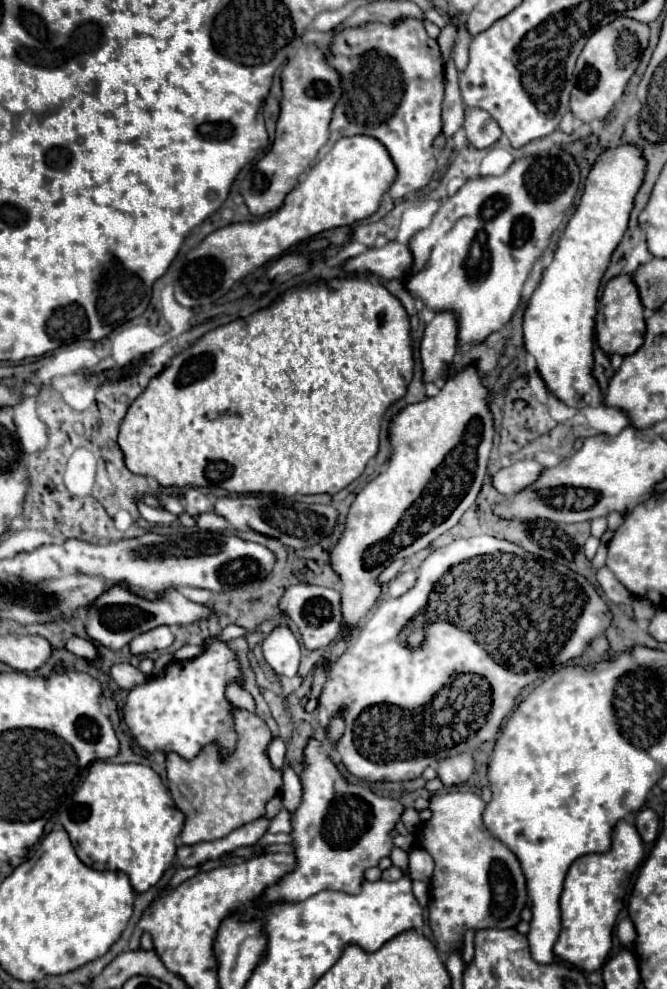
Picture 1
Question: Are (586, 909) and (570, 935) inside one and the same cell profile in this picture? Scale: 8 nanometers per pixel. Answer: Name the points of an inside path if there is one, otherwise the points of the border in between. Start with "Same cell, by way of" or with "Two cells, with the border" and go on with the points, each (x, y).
Same cell, by way of (581, 925)

